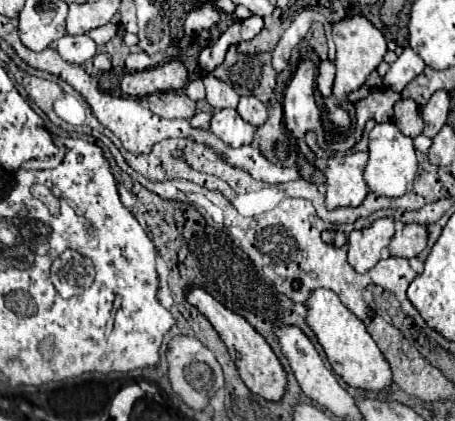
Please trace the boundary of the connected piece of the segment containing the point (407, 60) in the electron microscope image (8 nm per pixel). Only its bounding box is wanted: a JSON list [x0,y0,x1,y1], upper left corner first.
[383,47,425,93]

